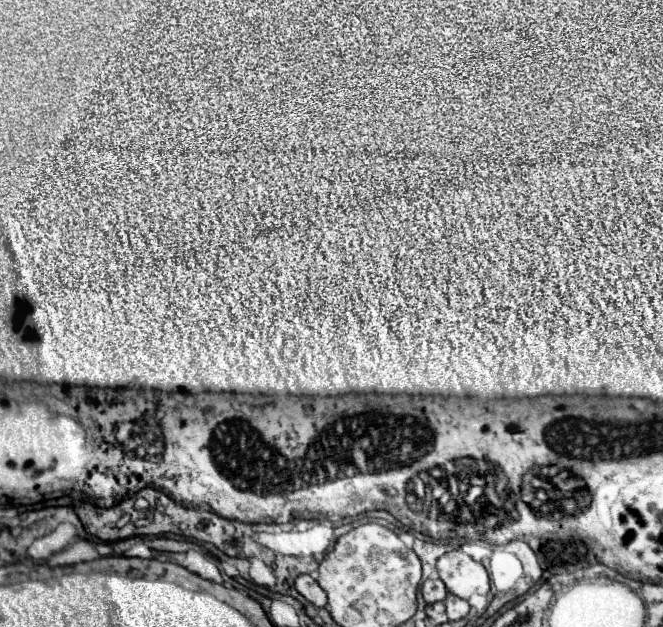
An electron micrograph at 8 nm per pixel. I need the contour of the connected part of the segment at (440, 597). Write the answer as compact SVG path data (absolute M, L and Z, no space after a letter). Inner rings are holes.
M426 580L422 584L422 596L426 600L426 604L434 604L434 602L444 602L446 600L446 588L442 580Z

